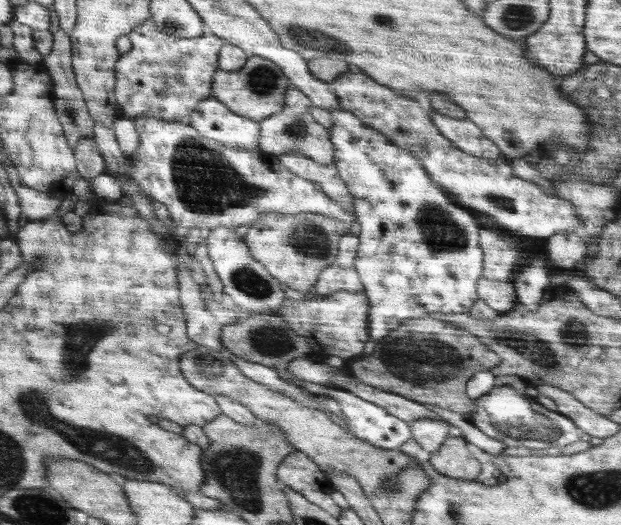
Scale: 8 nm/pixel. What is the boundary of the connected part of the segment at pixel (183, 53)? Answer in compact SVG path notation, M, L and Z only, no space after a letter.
M150 19L132 30L128 37L132 48L117 63L117 85L115 95L120 105L121 115L154 116L170 121L189 121L189 116L196 111L199 103L212 96L213 78L218 70L218 57L227 41L207 31L202 37L194 39L174 38L159 29Z

